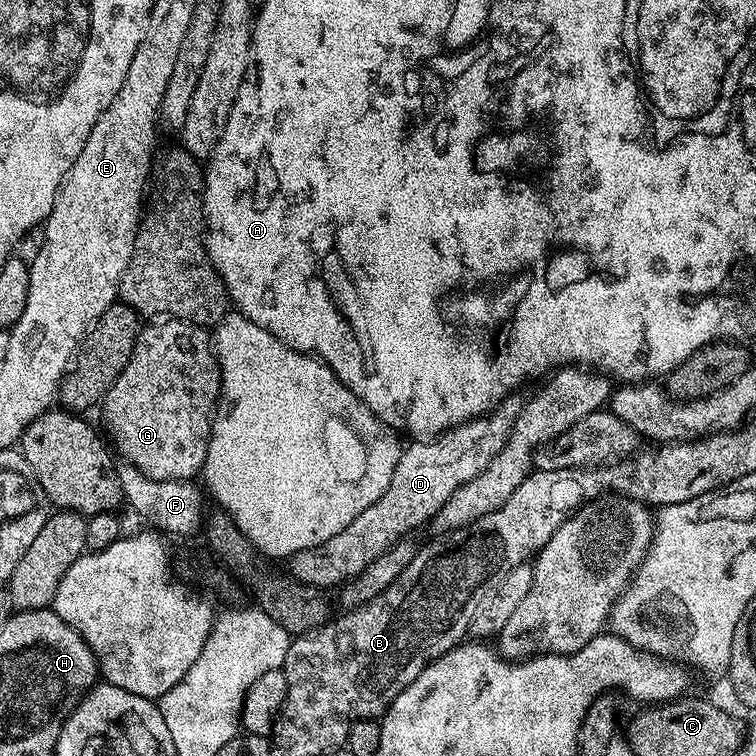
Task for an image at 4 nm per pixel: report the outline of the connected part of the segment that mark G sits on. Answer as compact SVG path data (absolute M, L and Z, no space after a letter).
M160 318L155 322L148 322L140 329L140 333L136 335L134 342L134 350L130 354L130 362L126 362L126 366L122 370L122 374L118 374L118 378L114 382L114 386L110 386L110 390L105 394L102 401L102 409L104 408L104 420L108 423L107 435L112 435L111 443L116 443L115 451L124 455L123 459L127 463L133 464L138 470L142 470L144 474L154 478L155 480L192 480L201 475L204 467L204 459L208 453L208 439L214 435L212 427L212 417L216 414L216 402L220 398L220 365L216 363L216 353L214 351L213 341L210 339L210 332L207 327L190 324L187 320L178 320L175 318Z

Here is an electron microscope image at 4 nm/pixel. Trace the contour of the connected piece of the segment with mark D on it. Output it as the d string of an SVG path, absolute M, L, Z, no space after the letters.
M505 398L488 413L477 420L468 420L448 432L442 432L431 438L420 438L401 451L398 466L394 466L394 474L390 478L390 486L362 514L352 517L350 526L334 538L326 538L317 548L302 550L291 557L291 575L301 584L307 584L321 590L339 589L348 583L378 554L386 554L390 546L405 539L414 528L431 521L442 506L470 478L482 474L486 466L490 466L493 458L506 446L512 436L512 428L516 425L516 417L520 415L521 401Z

